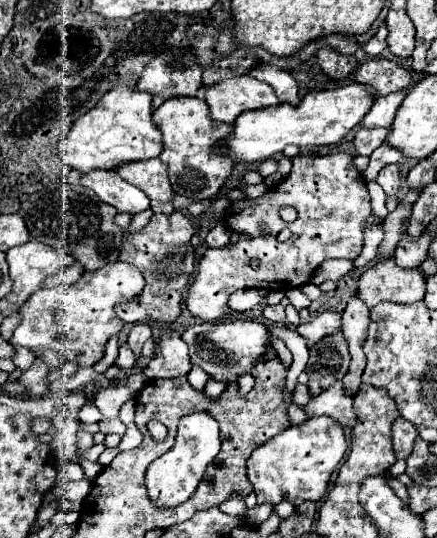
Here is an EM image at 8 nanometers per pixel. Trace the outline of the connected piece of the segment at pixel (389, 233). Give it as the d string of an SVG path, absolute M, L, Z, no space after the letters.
M418 191L416 193L408 193L406 199L398 205L396 211L388 213L388 217L384 219L384 239L380 243L380 251L378 251L378 259L386 259L390 255L394 255L394 249L400 241L400 233L402 233L402 223L406 221L406 217L410 215L410 207L412 203L418 199Z

